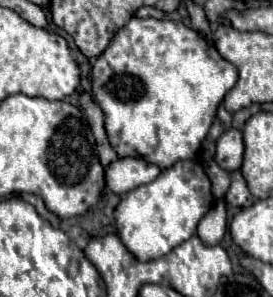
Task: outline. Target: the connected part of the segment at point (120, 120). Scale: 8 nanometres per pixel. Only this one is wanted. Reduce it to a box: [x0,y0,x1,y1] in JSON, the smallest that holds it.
[91,17,237,169]

